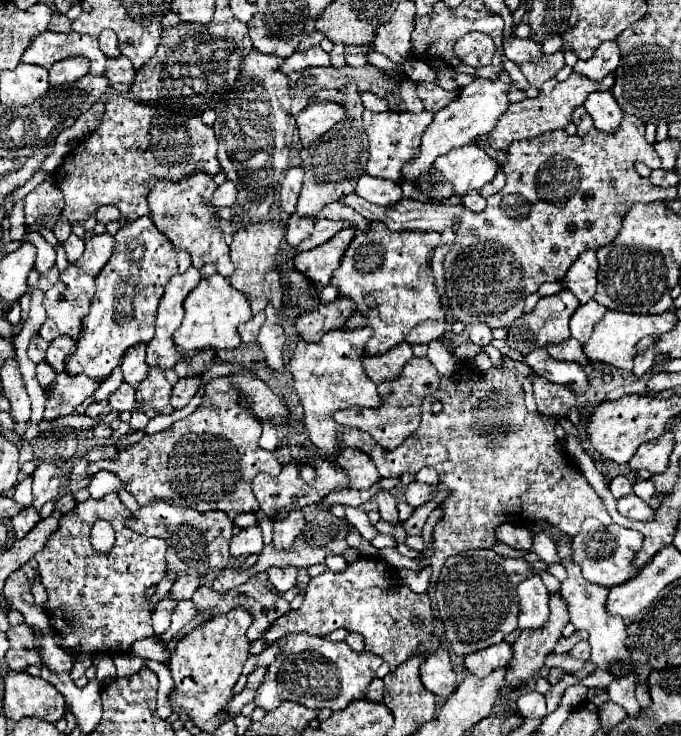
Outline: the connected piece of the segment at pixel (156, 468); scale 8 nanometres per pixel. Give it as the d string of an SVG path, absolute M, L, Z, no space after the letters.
M217 377L205 383L205 395L195 413L169 429L145 435L139 443L119 449L117 459L89 463L87 473L89 477L101 469L115 473L139 505L155 499L183 501L197 511L223 511L229 519L235 519L239 513L259 509L251 489L255 475L277 475L281 471L279 459L261 449L259 437L261 421L249 409L243 409L239 389L227 377Z

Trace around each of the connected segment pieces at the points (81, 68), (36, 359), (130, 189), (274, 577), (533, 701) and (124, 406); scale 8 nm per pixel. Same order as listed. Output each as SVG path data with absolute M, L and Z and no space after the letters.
M71 57L67 61L55 63L49 69L49 83L51 85L71 83L71 81L81 79L87 73L89 73L89 61L87 61L87 57Z
M35 336L29 344L28 347L28 357L35 363L38 364L45 359L46 350L49 346L49 343L43 340L39 336Z
M115 96L105 103L105 115L103 115L101 125L99 125L89 137L81 139L81 141L71 149L69 159L65 159L63 165L57 169L57 173L55 173L55 183L57 183L57 187L59 187L59 189L63 191L63 195L65 195L65 209L63 209L61 215L67 217L71 225L77 223L77 221L79 221L79 223L85 223L87 215L95 213L101 205L115 205L127 221L135 221L137 217L151 213L151 211L149 211L149 205L147 205L147 195L149 195L149 191L155 187L155 183L157 183L159 179L181 181L181 179L187 179L187 177L191 177L191 175L195 175L195 173L207 173L207 175L213 177L213 175L217 175L219 171L221 171L221 167L219 167L219 161L217 161L217 139L215 139L215 133L213 133L213 129L211 129L209 125L205 125L205 123L201 121L199 115L183 115L183 113L177 113L175 109L165 109L165 107L144 104L135 99Z
M271 567L271 569L267 569L267 575L269 575L271 585L281 593L289 591L297 581L297 569L295 567Z
M527 691L517 699L517 709L527 719L543 719L547 715L545 697L537 691Z
M121 383L121 387L109 397L109 405L115 411L133 411L135 405L135 387Z

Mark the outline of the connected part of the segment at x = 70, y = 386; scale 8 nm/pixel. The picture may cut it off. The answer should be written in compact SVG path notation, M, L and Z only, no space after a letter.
M59 373L57 385L47 393L47 409L45 409L45 421L53 421L65 415L71 415L77 405L81 405L87 397L91 397L103 379L91 379L85 373L69 375Z

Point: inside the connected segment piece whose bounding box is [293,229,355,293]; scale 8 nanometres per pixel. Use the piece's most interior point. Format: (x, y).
(317, 265)

